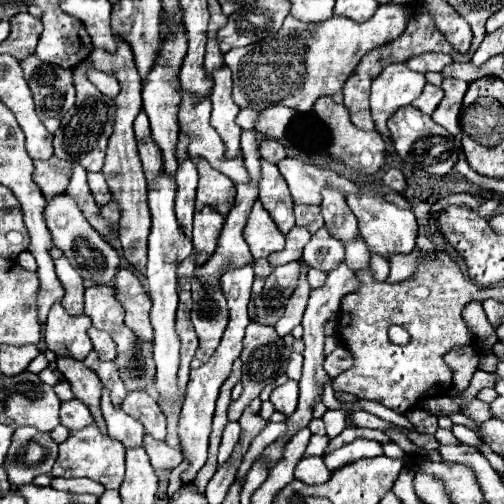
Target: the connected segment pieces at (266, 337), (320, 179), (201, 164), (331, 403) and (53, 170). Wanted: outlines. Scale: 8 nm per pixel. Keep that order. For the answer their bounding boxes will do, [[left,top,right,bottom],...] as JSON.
[[228,322,290,422],[278,158,358,204],[194,158,236,216],[322,384,342,410],[34,156,72,200]]

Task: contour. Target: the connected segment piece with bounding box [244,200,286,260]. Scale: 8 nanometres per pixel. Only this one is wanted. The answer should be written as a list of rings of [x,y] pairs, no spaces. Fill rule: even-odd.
[[[260,200],[254,204],[252,214],[244,226],[244,240],[250,246],[252,256],[258,258],[268,258],[272,252],[284,250],[286,238],[284,234],[276,228]]]

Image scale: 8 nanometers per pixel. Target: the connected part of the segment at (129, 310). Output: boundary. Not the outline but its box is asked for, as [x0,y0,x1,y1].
[114,270,154,344]

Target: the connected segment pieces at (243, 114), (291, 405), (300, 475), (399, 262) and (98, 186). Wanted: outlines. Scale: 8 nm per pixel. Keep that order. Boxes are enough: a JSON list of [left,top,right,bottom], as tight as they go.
[[238,108,258,130],[270,380,298,416],[294,456,330,484],[387,248,418,283],[87,172,112,206]]

